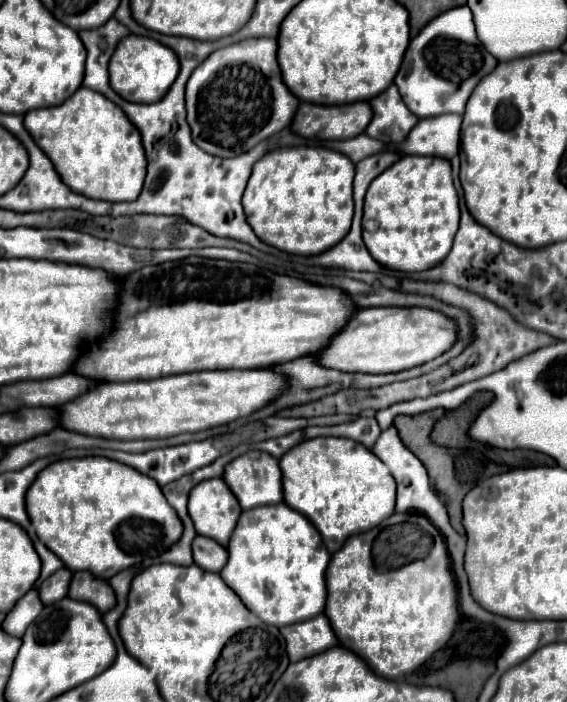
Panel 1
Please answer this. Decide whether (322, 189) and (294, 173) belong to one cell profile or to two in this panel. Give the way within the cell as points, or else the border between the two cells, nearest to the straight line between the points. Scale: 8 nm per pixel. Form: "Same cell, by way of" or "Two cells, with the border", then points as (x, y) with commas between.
Same cell, by way of (308, 180)

